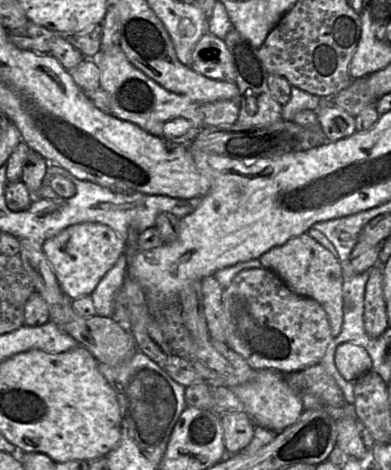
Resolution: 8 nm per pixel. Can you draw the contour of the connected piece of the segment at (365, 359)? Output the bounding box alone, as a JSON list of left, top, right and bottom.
[335,342,372,380]

